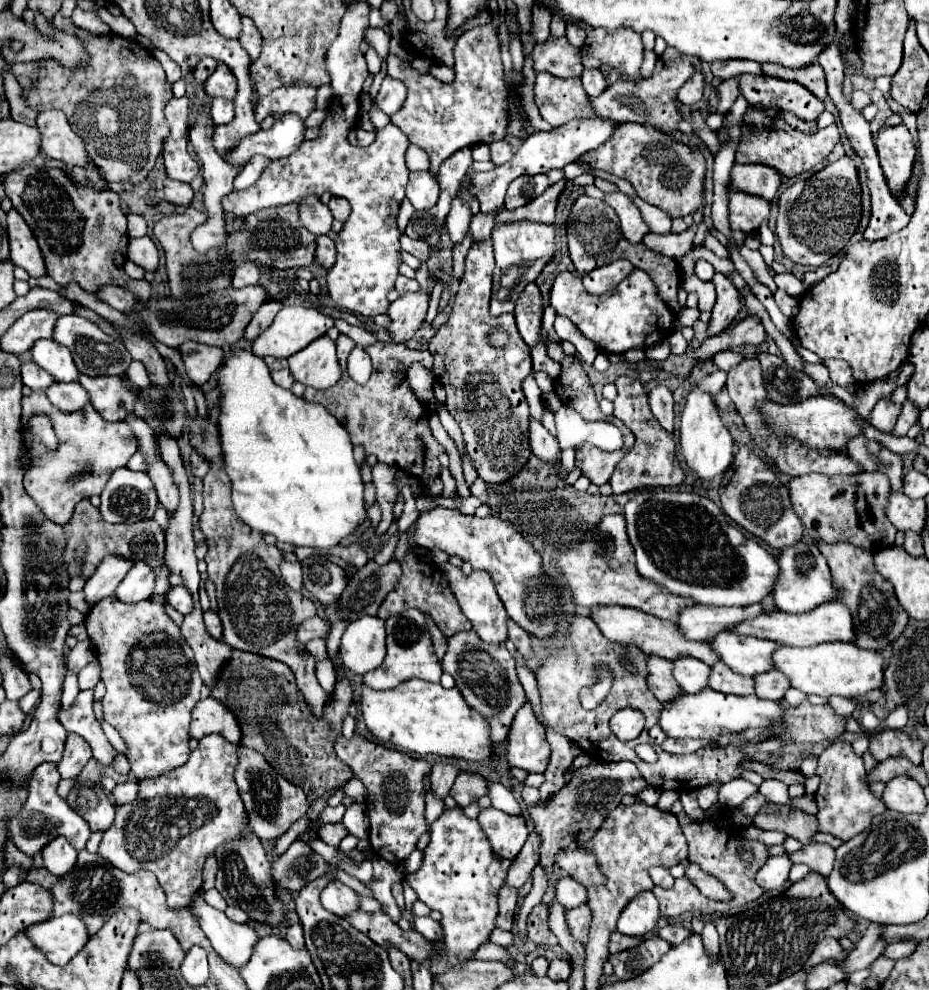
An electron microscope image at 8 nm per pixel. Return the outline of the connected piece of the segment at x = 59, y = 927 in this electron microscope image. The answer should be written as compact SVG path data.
M62 915L34 923L24 929L24 933L54 965L66 965L90 937L82 919L74 915Z

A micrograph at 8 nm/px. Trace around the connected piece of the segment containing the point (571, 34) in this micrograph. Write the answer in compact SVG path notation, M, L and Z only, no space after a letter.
M568 25L566 27L566 39L570 41L570 45L574 45L576 49L580 49L584 45L586 39L586 31L580 25Z

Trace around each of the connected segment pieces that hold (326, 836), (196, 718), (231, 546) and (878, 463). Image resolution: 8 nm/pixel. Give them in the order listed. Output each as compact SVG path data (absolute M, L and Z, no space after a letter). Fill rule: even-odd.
M342 822L324 824L320 827L320 831L318 831L318 837L320 837L324 843L334 845L334 847L338 847L340 841L342 841L346 835L348 835L348 829L344 827Z
M208 697L208 699L200 699L192 709L190 739L202 739L212 733L226 737L230 743L240 741L240 727L234 715L222 703Z
M198 413L190 417L190 445L206 457L210 463L210 471L204 477L204 511L200 515L200 529L208 539L208 579L216 585L216 599L218 599L218 615L224 625L224 643L234 649L258 653L276 661L286 663L294 677L296 685L304 695L304 701L310 713L320 719L326 705L326 693L322 691L316 675L314 675L314 657L298 645L296 631L298 625L316 615L314 603L304 597L302 593L294 593L292 589L282 583L280 577L280 563L284 555L278 547L266 545L262 533L248 529L244 523L238 521L232 501L230 501L230 481L222 469L222 453L220 453L220 439L218 429L210 427L210 421L200 417Z
M858 435L848 443L848 455L852 461L858 461L866 473L884 473L890 479L892 491L902 493L902 459L898 453L892 453L878 441Z

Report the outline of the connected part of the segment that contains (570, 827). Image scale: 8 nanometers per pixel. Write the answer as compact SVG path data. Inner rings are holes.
M604 763L598 765L598 773L586 767L580 769L566 769L570 771L570 779L562 785L560 791L556 791L546 803L538 803L538 805L530 805L528 807L528 815L534 821L534 829L540 835L540 865L544 867L548 879L554 875L554 861L556 861L556 853L560 849L570 847L570 843L576 841L576 837L580 835L582 827L588 829L598 829L606 815L616 809L616 805L620 803L622 795L630 793L630 795L638 795L644 789L648 789L650 785L646 785L644 777L640 775L640 771L636 769L634 763Z

